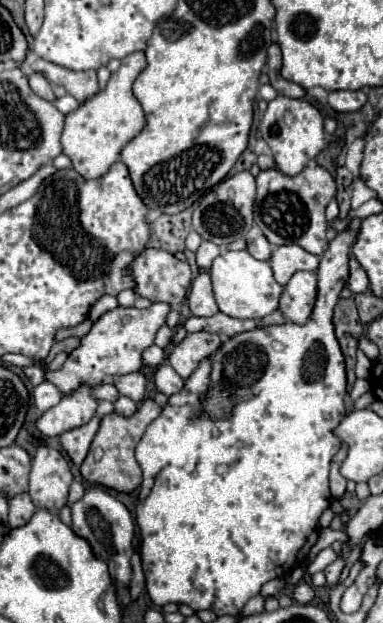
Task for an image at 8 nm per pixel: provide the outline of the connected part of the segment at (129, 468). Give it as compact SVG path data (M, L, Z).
M144 400L140 404L140 408L136 410L136 414L130 418L124 418L116 412L104 416L100 430L90 446L90 452L80 466L82 478L92 484L102 484L102 486L118 490L118 492L126 492L126 494L134 492L142 484L142 470L134 458L134 448L140 442L146 426L152 420L156 420L160 416L160 412L162 412L162 408L154 400Z

